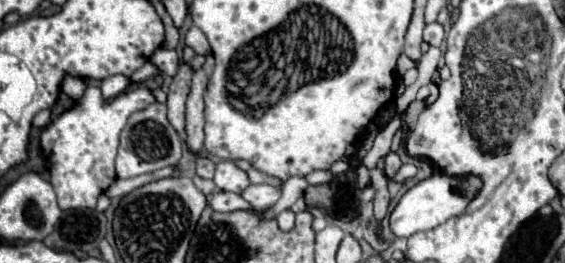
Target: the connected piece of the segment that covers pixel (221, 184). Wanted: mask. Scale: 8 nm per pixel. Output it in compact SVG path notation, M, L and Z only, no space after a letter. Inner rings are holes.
M222 160L216 166L216 174L214 174L214 182L216 182L216 190L206 196L206 206L210 206L210 198L216 192L236 192L242 194L242 190L246 190L250 186L248 174L244 170L240 170L232 160Z

